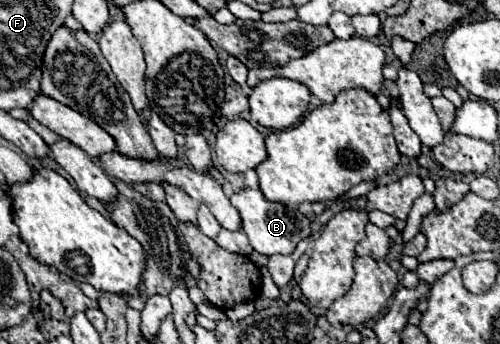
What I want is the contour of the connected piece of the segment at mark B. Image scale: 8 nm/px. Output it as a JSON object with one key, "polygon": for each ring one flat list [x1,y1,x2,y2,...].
{"polygon":[[244,188,236,194,230,196,230,202,232,206,240,212,240,218,242,218,242,230,244,234,248,236,252,248,260,254,266,254,266,256,272,256,272,254,290,254,296,244,310,236,310,220,300,214,300,210,296,206,284,206,284,204,278,204,278,202,268,202,260,190,250,190,250,188]]}

